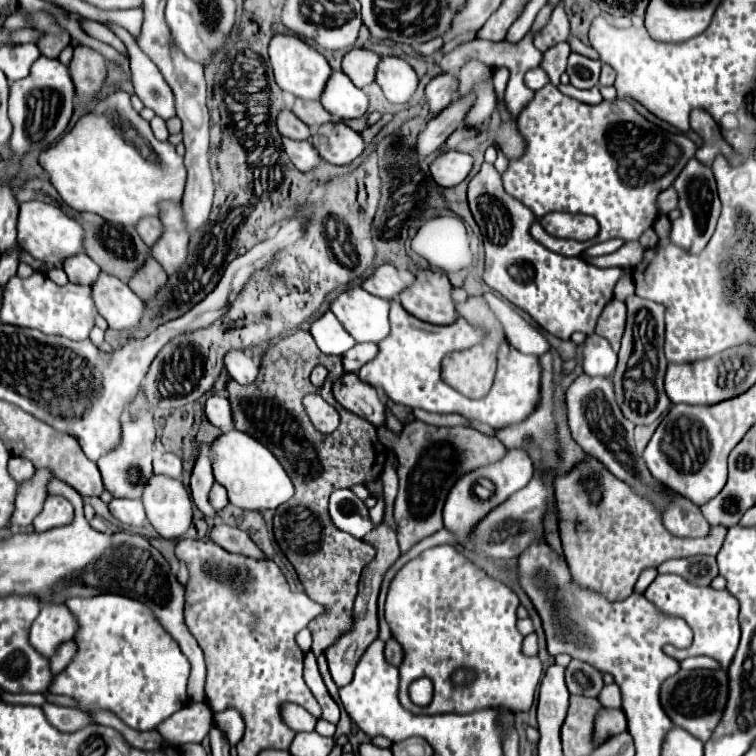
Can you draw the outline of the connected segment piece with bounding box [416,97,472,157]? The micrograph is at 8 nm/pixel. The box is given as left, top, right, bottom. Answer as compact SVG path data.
M470 97L456 99L440 115L436 115L434 119L428 121L426 129L418 135L418 141L416 141L416 153L420 157L428 157L436 149L440 149L442 143L448 139L448 135L462 127L462 119L472 105L470 101L472 101Z

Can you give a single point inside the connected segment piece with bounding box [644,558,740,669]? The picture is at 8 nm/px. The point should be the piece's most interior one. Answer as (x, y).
(713, 615)

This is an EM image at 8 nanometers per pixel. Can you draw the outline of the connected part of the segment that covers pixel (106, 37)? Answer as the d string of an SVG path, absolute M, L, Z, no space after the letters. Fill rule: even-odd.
M86 21L86 23L82 23L82 29L90 35L90 37L94 37L94 39L100 39L100 41L104 41L104 43L108 43L108 45L112 45L116 51L120 51L122 55L126 55L126 47L124 47L124 43L106 27L106 25L102 25L102 23L98 23L98 21Z

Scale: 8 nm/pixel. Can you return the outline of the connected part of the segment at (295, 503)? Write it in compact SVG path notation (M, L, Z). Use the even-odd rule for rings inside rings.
M296 331L294 335L268 347L262 357L260 375L252 385L238 385L236 381L228 383L228 399L232 403L236 429L246 431L270 447L296 487L294 497L276 509L274 537L296 569L308 597L328 609L326 615L318 615L308 623L314 639L312 653L316 657L322 655L326 647L334 645L338 637L342 637L354 625L352 607L358 593L356 587L362 569L374 559L376 553L370 543L334 527L328 515L328 497L338 487L354 487L374 481L377 478L374 475L377 455L388 454L378 439L376 427L366 419L346 411L334 399L332 385L342 375L342 357L322 355L308 331ZM316 365L324 365L328 369L328 379L320 389L310 383L310 373ZM310 391L320 391L324 401L338 411L340 427L334 433L320 433L308 419L302 399Z

